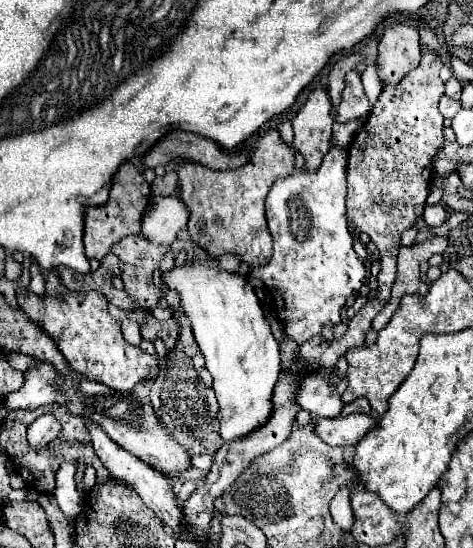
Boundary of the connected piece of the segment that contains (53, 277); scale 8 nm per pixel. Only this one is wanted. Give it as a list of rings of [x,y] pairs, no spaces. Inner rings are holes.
[[[55,271],[47,275],[47,297],[39,299],[31,291],[19,291],[17,303],[23,307],[25,315],[37,323],[63,353],[69,367],[91,381],[99,381],[115,391],[131,393],[141,381],[155,381],[159,375],[159,361],[147,355],[139,347],[129,345],[121,335],[121,323],[113,319],[107,311],[105,295],[95,291],[73,293],[61,285]]]

